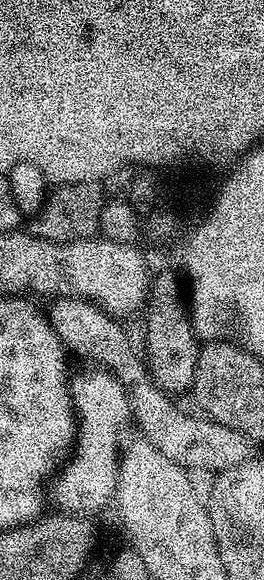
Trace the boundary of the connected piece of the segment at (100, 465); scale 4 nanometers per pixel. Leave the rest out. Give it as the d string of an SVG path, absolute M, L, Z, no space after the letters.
M103 368L88 369L92 370L82 371L70 382L78 429L74 449L55 475L51 483L53 486L50 486L51 501L53 498L64 509L61 511L72 516L92 516L88 514L113 501L118 475L118 447L122 442L120 433L123 432L128 418L130 422L134 414L130 395L115 374Z

